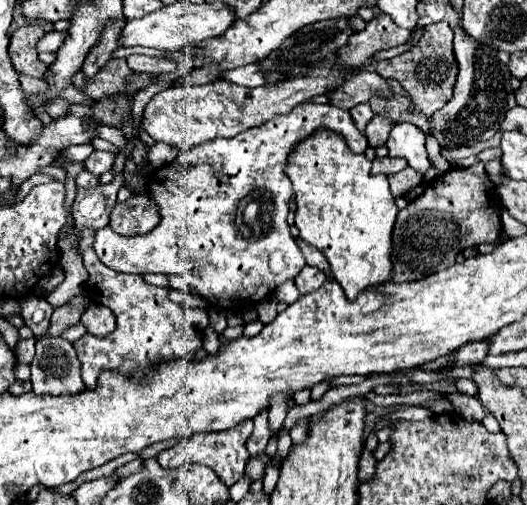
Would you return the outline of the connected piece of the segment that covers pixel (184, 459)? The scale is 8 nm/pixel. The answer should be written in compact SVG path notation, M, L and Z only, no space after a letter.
M241 421L241 425L237 425L235 429L229 431L211 431L211 433L197 433L191 437L191 441L181 441L171 449L165 449L157 455L157 463L165 469L177 469L181 465L191 465L191 463L199 463L205 465L209 469L213 469L217 473L217 477L221 477L221 481L225 481L227 487L231 487L233 483L237 483L243 477L245 465L249 461L249 453L245 447L247 437L253 431L253 421Z

